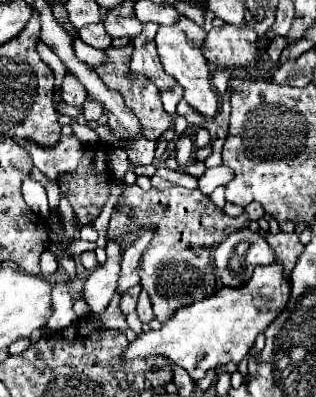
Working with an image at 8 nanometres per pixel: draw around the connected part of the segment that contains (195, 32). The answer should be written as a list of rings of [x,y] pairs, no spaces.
[[[184,16],[172,26],[160,26],[158,28],[156,46],[158,46],[158,54],[162,58],[162,66],[164,66],[166,74],[174,76],[178,80],[178,84],[184,88],[184,100],[196,112],[204,114],[206,118],[212,118],[218,112],[218,94],[214,92],[214,88],[210,84],[210,70],[208,70],[208,64],[200,52],[204,38],[206,38],[204,28],[200,28],[190,18]]]

